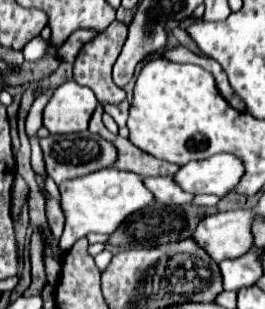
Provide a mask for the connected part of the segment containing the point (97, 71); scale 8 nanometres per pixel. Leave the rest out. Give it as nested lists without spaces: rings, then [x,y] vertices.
[[[114,20],[104,32],[100,32],[96,38],[92,38],[92,42],[86,42],[80,48],[80,54],[76,56],[74,82],[92,88],[100,102],[122,102],[126,98],[126,92],[112,82],[112,66],[114,66],[114,62],[122,50],[126,34],[128,34],[128,26],[120,20]]]

